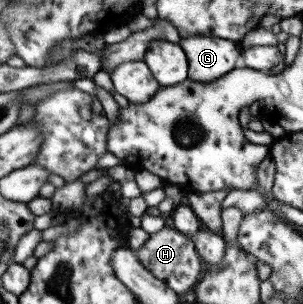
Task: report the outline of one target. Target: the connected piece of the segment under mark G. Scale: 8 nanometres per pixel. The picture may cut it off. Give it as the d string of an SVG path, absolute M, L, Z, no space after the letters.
M210 35L182 38L177 44L187 59L187 78L210 83L235 68L240 45Z

